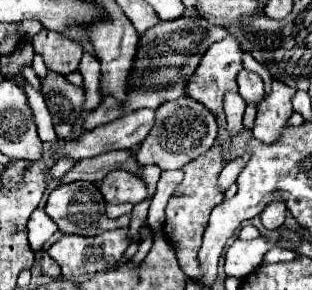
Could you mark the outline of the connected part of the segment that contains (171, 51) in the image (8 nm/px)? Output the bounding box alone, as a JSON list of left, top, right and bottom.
[83,17,227,131]

